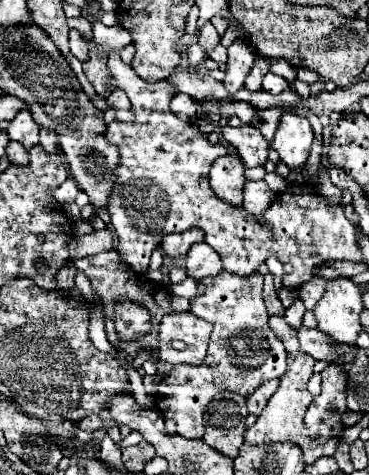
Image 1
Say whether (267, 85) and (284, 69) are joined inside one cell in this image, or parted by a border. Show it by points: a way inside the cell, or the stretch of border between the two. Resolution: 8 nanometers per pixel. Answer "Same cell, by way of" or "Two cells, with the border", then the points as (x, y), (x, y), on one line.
Two cells, with the border (269, 72), (274, 73), (274, 75), (279, 75), (281, 78), (284, 78), (290, 85)

